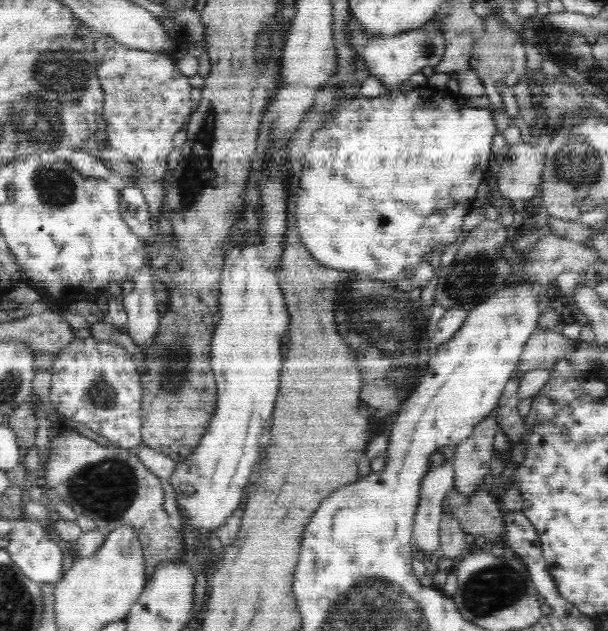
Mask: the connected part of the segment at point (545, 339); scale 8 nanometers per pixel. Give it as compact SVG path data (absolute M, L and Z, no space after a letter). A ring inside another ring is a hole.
M537 328L523 347L517 362L516 374L521 378L536 369L552 371L553 365L562 354L571 354L579 347L580 340L572 341L563 334Z

